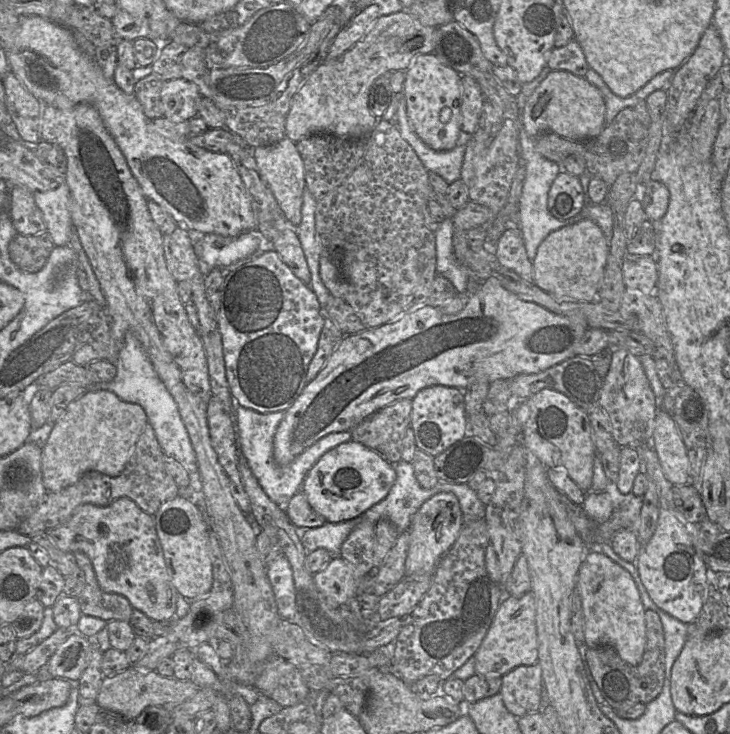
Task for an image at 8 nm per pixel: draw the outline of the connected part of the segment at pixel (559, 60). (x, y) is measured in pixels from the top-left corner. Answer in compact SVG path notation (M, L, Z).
M575 39L563 47L553 48L548 56L546 67L552 71L568 71L579 77L584 77L590 68L581 46Z

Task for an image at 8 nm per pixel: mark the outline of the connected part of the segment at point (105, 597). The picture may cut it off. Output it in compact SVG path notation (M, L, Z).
M82 552L73 554L85 576L84 588L78 598L81 613L106 622L129 622L134 610L130 602L122 595L104 592L98 584L90 559Z

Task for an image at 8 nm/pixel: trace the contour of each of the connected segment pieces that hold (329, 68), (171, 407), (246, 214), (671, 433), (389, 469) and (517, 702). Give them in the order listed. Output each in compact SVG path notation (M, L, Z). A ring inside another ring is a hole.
M407 10L379 16L365 36L339 59L324 60L302 84L286 115L286 137L298 142L319 133L366 140L378 122L368 107L374 81L387 71L406 71L415 58L433 53L436 27L423 25Z
M128 331L125 334L114 364L117 372L112 381L94 383L88 389L109 390L123 401L139 404L146 413L148 423L152 426L163 453L178 461L186 469L190 479L189 487L197 493L202 492L203 485L196 454L177 404L157 375L148 354L133 332Z
M23 16L14 46L6 51L11 72L20 83L43 105L67 110L87 103L94 106L106 129L125 157L126 163L147 200L164 209L178 226L204 234L236 237L256 229L256 218L250 196L236 166L227 153L217 153L198 147L189 141L173 141L161 136L145 116L141 104L133 94L120 90L112 79L105 78L94 57L84 53L76 43L74 31L41 16Z
M660 408L656 412L651 445L669 482L674 486L690 484L685 444L673 417Z
M351 439L329 450L316 462L305 477L301 491L326 522L338 523L354 519L382 501L395 480L394 465Z
M538 662L531 666L518 666L502 676L499 694L507 710L517 718L539 711L542 691L542 673Z

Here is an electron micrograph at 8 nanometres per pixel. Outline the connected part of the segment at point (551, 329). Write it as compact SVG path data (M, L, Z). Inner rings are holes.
M488 278L482 283L480 289L470 297L470 300L465 307L457 314L445 315L437 308L426 305L421 308L416 308L415 310L409 310L406 314L400 315L398 318L382 326L366 328L362 332L346 335L316 378L307 383L294 403L285 411L284 417L274 436L274 460L280 466L288 465L307 448L324 436L335 432L351 431L351 429L363 419L369 417L378 410L399 400L413 400L418 392L431 386L442 385L458 389L466 389L466 387L476 382L492 384L498 380L511 380L518 375L540 373L576 356L575 347L581 341L587 329L589 329L589 326L583 315L557 315L536 303L526 302L519 299L515 294L506 290L498 279Z

